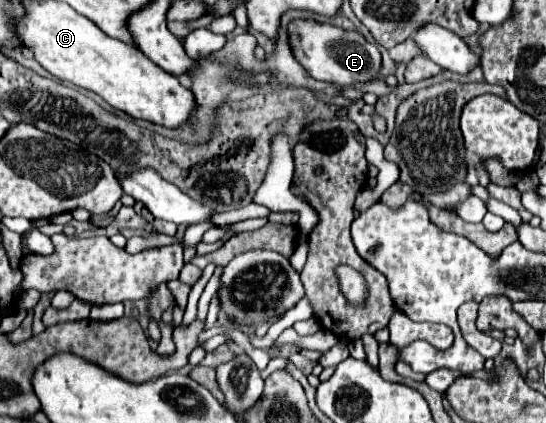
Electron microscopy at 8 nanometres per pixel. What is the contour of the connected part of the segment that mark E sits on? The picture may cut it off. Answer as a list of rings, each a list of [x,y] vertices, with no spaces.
[[[293,21],[289,25],[289,39],[295,59],[307,69],[307,73],[319,81],[329,81],[341,87],[373,83],[381,71],[381,53],[357,31],[343,31],[333,25],[321,25],[315,21]]]

